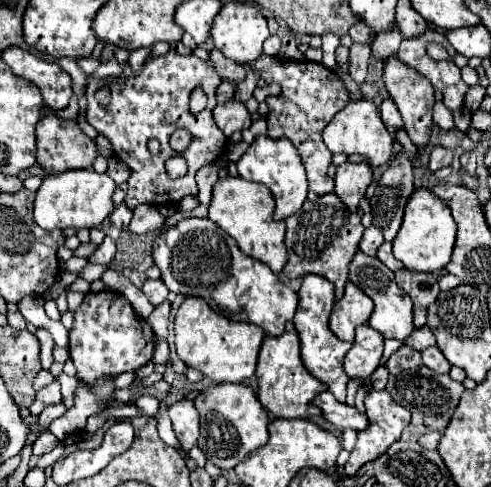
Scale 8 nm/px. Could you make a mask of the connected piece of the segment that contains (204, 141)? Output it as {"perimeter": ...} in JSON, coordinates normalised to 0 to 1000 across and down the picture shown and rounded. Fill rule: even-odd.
{"perimeter":[[[342,105],[330,117],[310,117],[293,129],[285,150],[269,154],[265,138],[253,138],[244,166],[224,166],[224,211],[208,216],[196,207],[196,187],[216,179],[212,162],[183,162],[175,179],[179,195],[179,253],[200,269],[200,277],[216,281],[228,294],[228,306],[244,331],[253,331],[265,343],[261,363],[261,392],[257,392],[257,421],[265,429],[281,425],[285,417],[363,417],[367,409],[383,400],[399,400],[403,384],[395,372],[395,359],[407,343],[432,335],[440,322],[452,318],[460,302],[460,277],[444,265],[432,228],[440,220],[440,179],[452,170],[444,154],[436,154],[436,142],[424,138],[420,125],[403,121],[399,113],[363,113],[358,105]],[[407,175],[424,199],[424,216],[395,236],[387,228],[387,191],[395,179]],[[383,265],[395,285],[379,310],[371,310],[371,322],[383,331],[383,355],[367,368],[346,368],[338,359],[334,335],[342,322],[358,318],[358,310],[346,302],[342,285],[354,269]],[[305,285],[322,285],[330,294],[330,314],[310,318],[297,302]]]}

